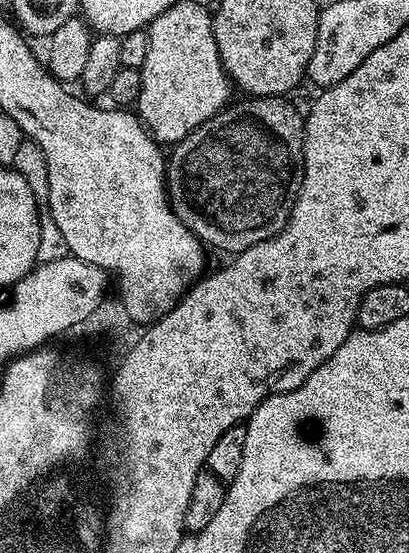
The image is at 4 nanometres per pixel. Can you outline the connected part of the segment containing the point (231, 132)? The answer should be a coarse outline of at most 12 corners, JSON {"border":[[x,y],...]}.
{"border":[[233,101],[171,147],[172,211],[239,252],[288,223],[304,118]]}

